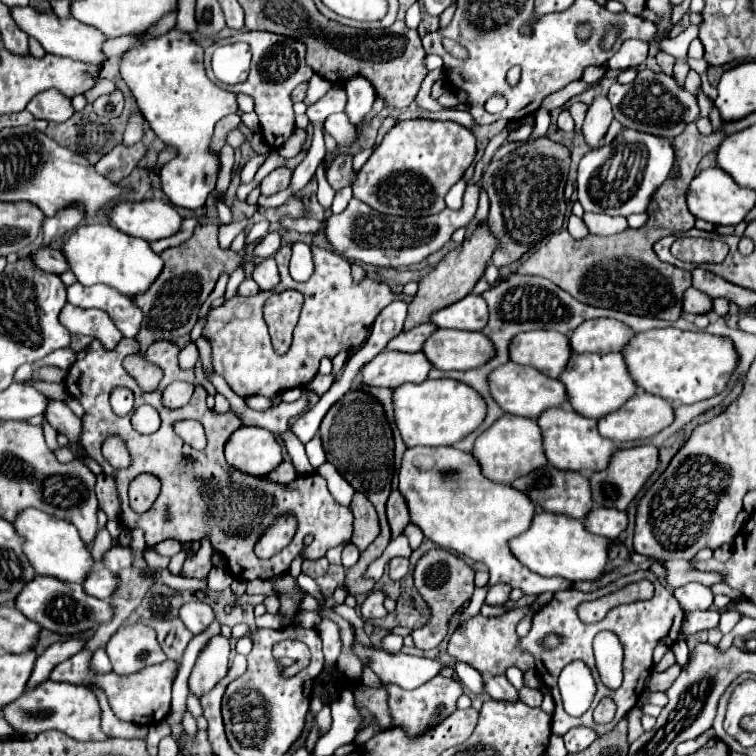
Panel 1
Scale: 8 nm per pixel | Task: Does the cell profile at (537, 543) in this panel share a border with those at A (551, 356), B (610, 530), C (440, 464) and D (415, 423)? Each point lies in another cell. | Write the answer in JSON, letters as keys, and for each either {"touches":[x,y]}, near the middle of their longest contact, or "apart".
{"A":"apart","B":{"touches":[595,532]},"C":{"touches":[525,564]},"D":"apart"}

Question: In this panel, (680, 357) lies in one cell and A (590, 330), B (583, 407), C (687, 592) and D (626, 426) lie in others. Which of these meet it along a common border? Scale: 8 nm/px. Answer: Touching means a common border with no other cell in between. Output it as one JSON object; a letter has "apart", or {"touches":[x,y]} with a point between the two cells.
{"A":{"touches":[628,343]},"B":{"touches":[629,370]},"C":"apart","D":{"touches":[657,395]}}

